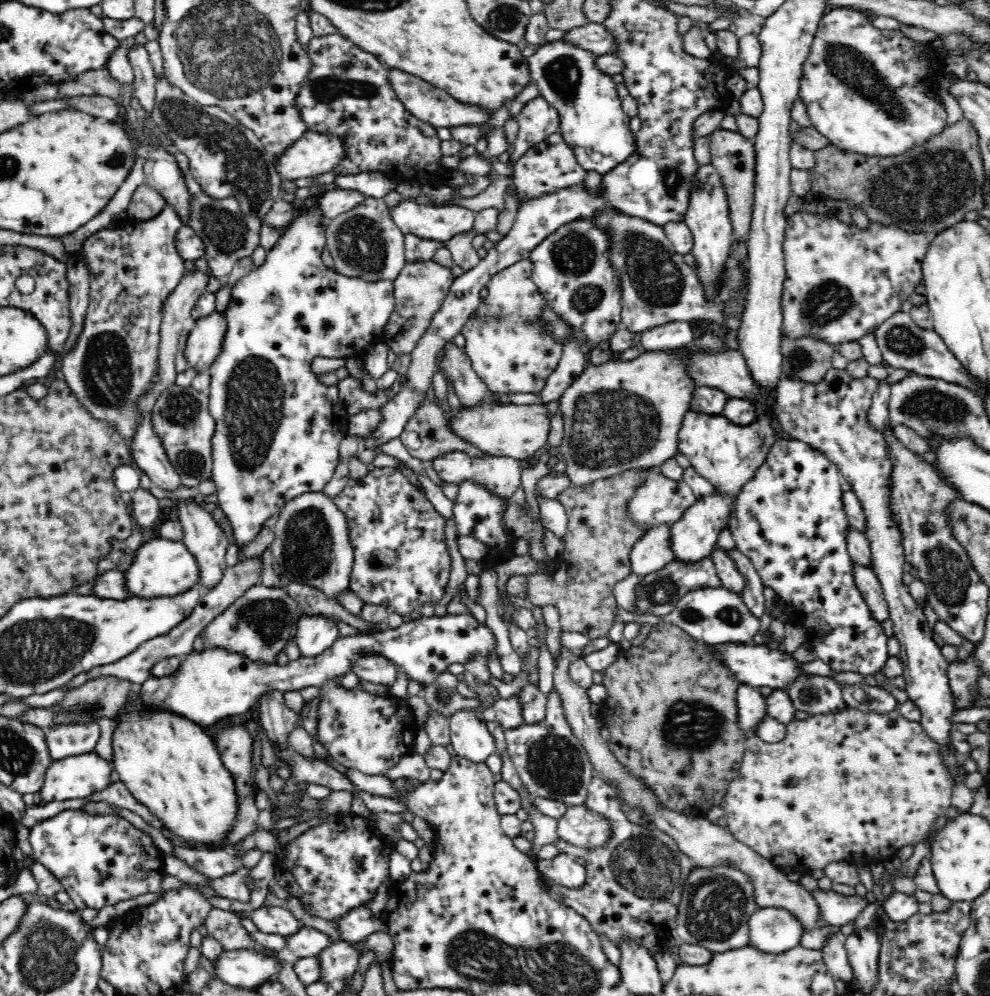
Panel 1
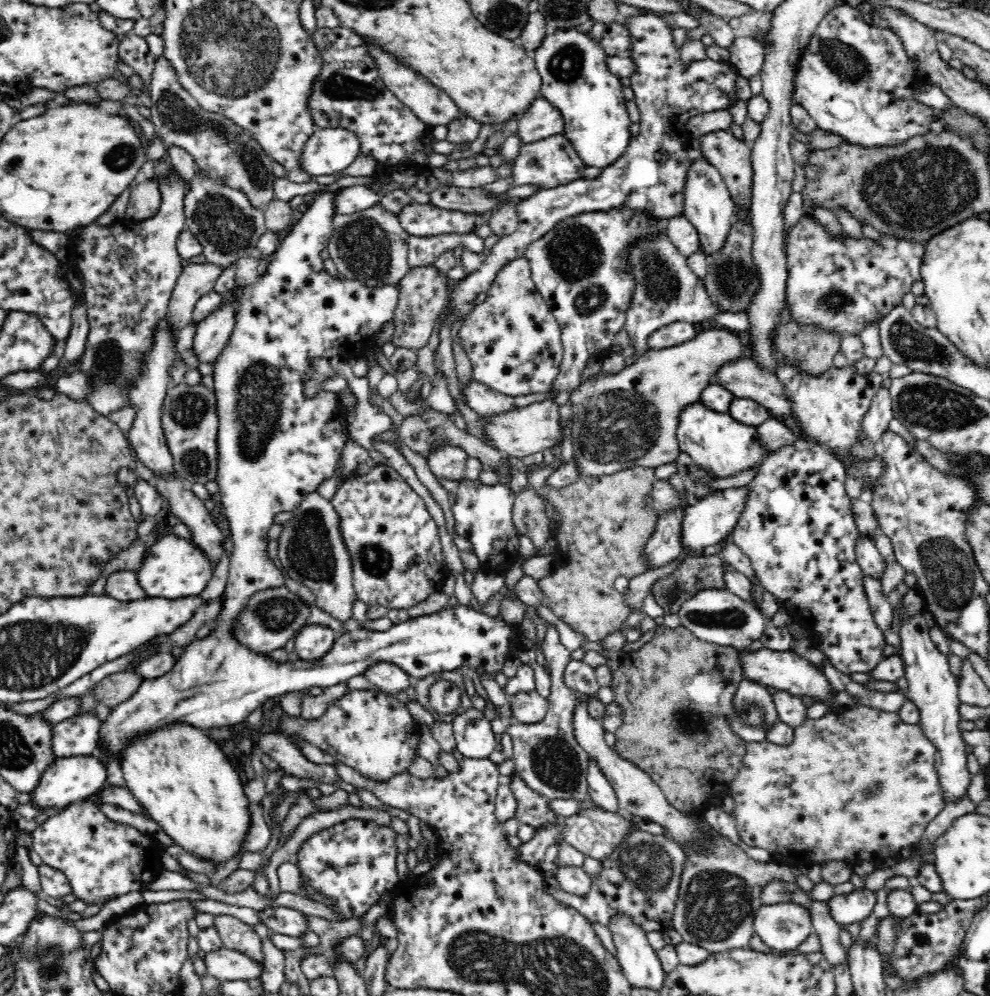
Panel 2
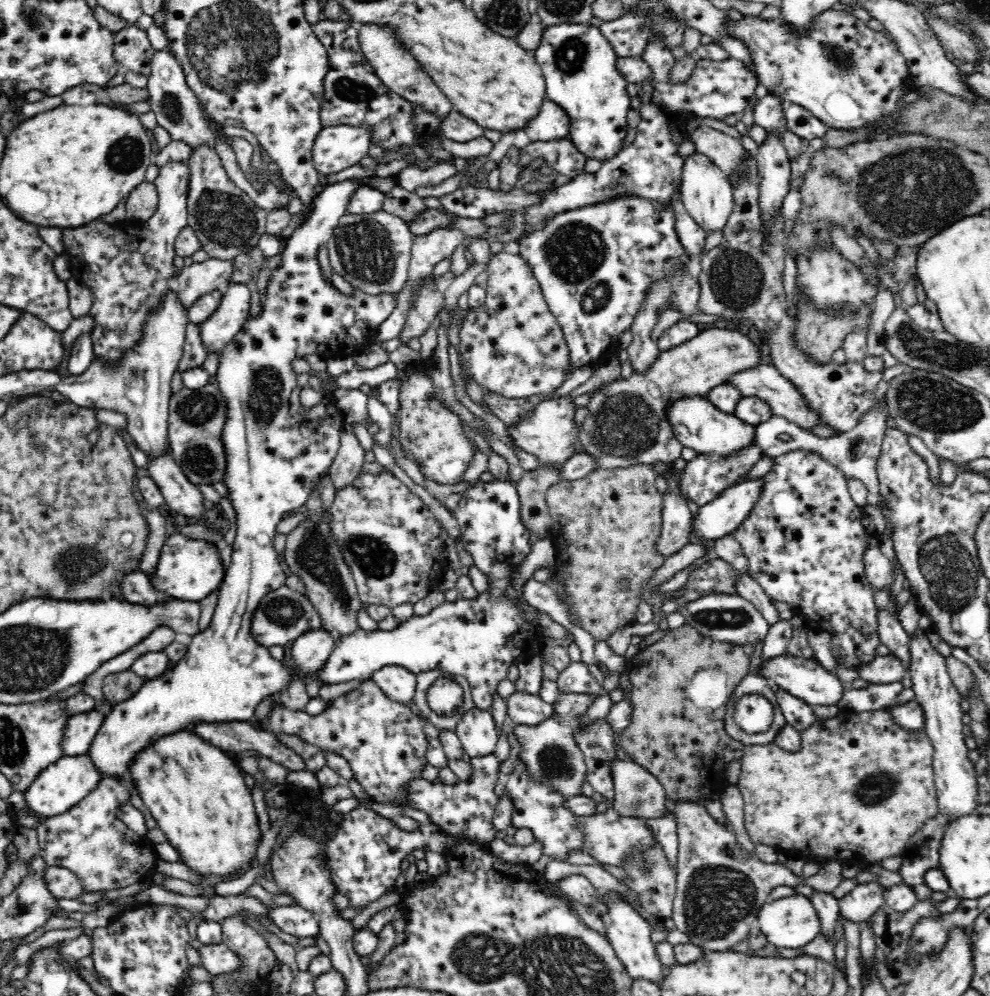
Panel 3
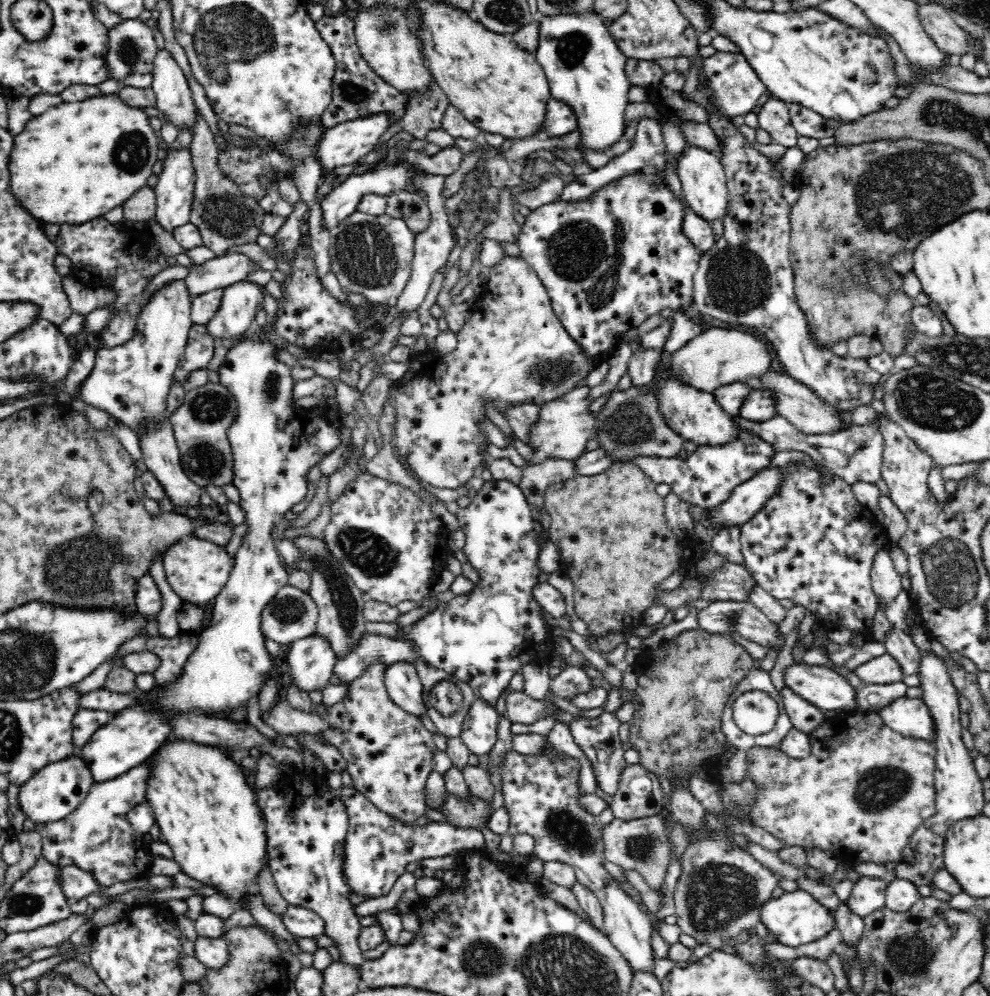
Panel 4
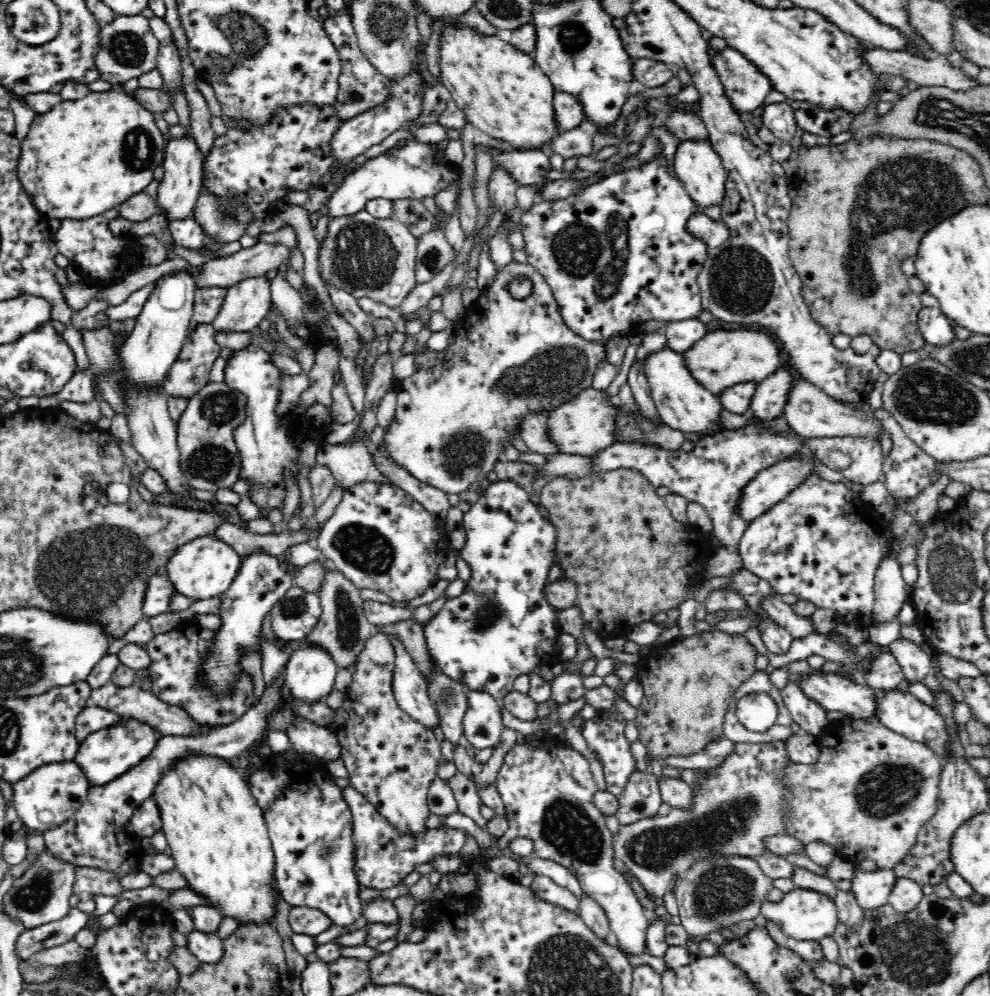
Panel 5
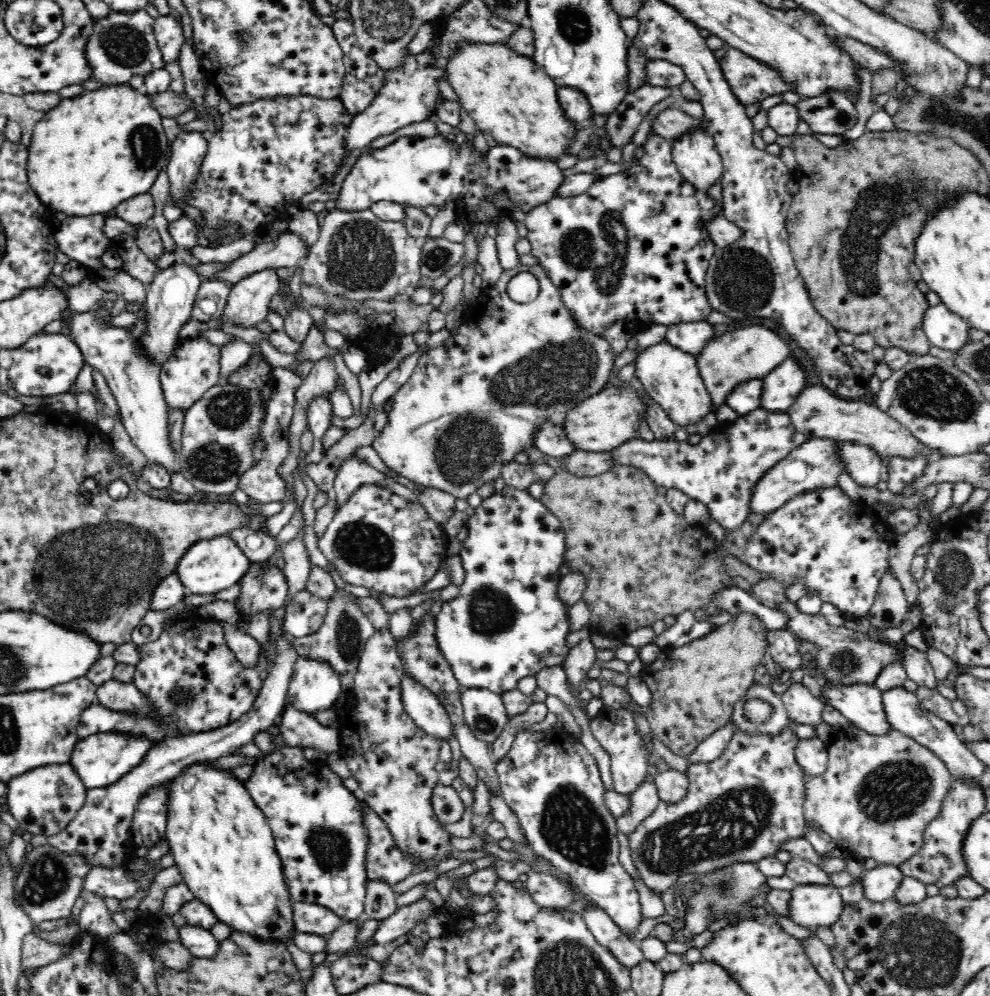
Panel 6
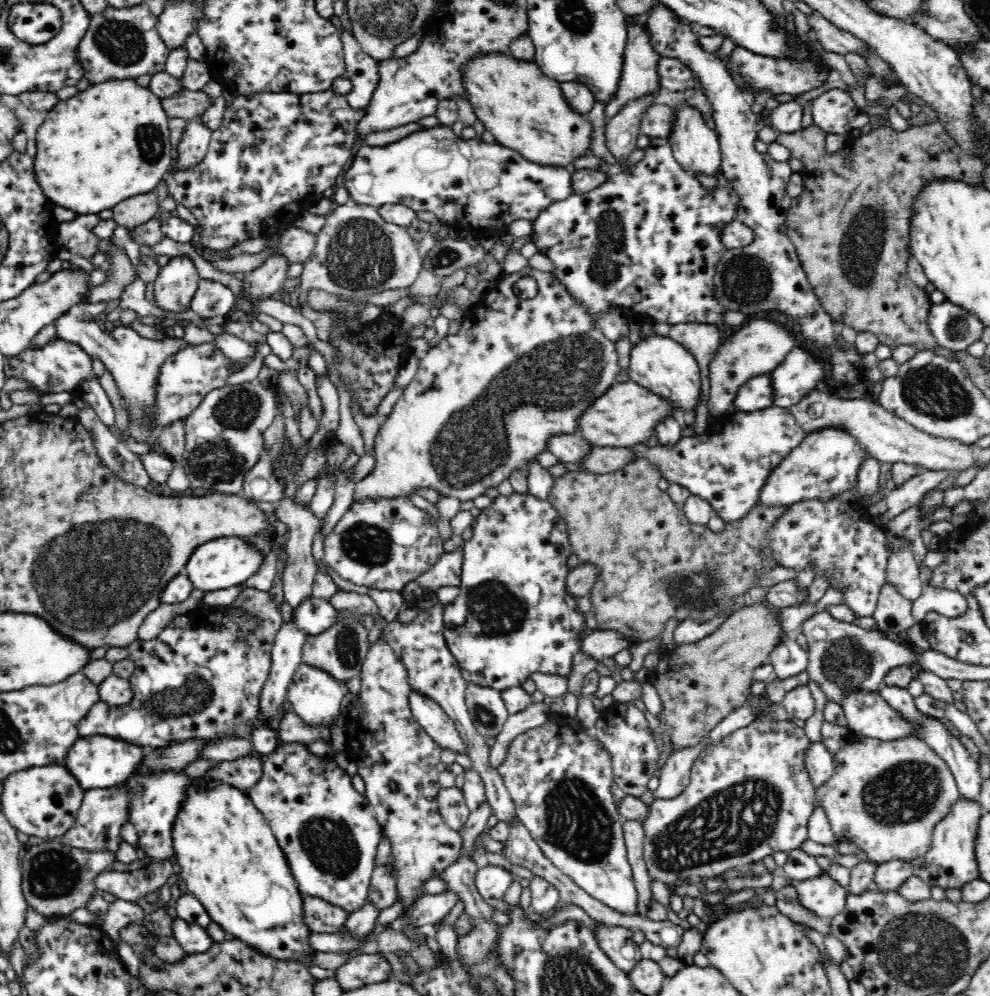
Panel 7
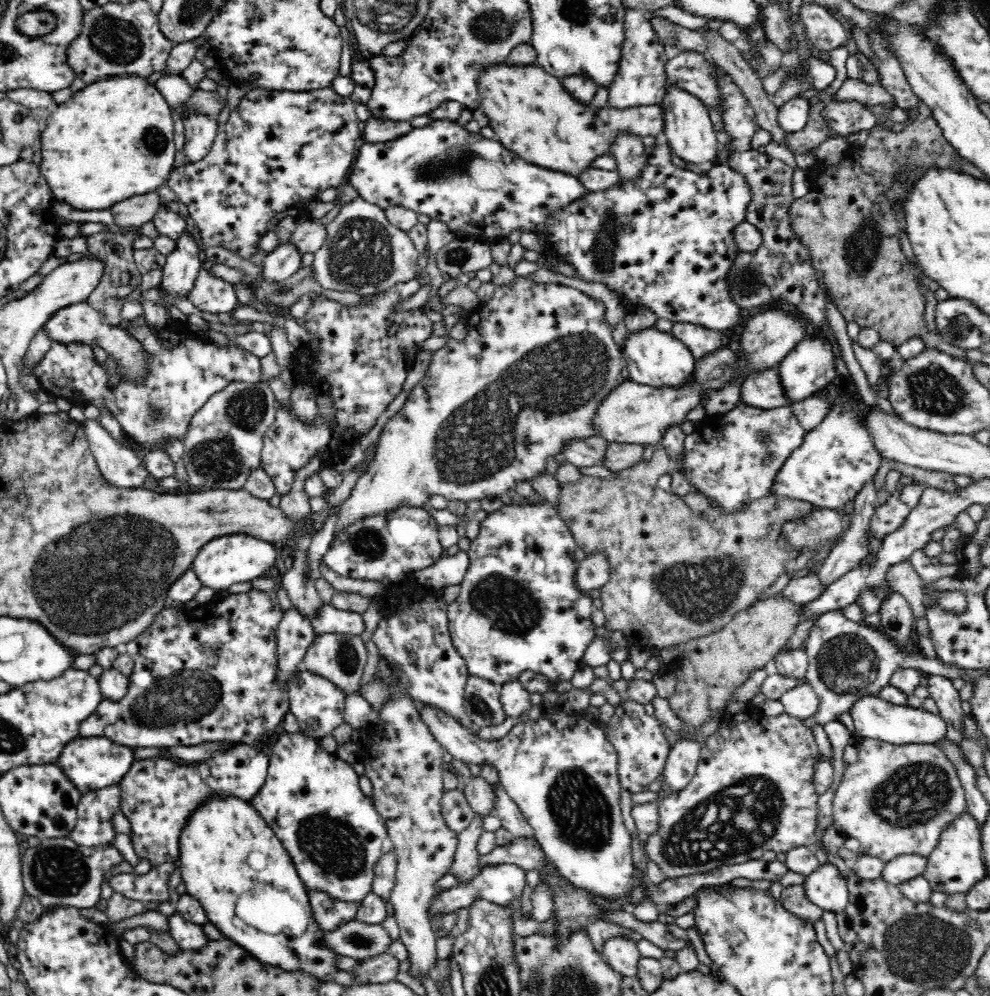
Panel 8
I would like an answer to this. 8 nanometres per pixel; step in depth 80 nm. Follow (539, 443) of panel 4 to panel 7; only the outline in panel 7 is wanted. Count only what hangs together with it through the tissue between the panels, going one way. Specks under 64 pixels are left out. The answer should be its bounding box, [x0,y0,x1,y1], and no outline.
[576,380,678,447]

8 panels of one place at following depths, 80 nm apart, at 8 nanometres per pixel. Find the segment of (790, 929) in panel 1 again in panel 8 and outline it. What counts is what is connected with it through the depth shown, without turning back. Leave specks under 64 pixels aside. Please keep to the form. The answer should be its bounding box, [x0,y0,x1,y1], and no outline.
[803,865,848,912]

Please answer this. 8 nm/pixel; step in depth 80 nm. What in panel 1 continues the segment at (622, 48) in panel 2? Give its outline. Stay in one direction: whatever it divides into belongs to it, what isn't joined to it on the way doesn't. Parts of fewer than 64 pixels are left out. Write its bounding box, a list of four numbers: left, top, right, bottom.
[562,23,612,55]

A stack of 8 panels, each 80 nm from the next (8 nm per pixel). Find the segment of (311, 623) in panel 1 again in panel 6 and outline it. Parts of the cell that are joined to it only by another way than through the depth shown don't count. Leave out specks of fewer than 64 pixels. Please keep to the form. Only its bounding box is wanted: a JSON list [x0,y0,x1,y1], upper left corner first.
[287,656,340,715]

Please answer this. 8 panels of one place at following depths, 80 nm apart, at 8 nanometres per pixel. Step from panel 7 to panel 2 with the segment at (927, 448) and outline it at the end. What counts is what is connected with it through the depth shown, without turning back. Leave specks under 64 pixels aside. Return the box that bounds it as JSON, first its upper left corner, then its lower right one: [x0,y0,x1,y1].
[710,357,792,417]

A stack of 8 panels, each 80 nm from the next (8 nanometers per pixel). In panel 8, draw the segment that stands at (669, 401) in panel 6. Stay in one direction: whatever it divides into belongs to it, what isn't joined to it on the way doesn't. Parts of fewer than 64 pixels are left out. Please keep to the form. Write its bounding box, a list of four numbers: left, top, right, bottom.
[623,328,697,389]

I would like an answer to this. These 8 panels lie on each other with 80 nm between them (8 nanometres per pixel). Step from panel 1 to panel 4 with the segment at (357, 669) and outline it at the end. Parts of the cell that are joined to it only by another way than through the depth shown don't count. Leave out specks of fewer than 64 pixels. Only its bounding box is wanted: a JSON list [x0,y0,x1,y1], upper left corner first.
[383,662,424,717]

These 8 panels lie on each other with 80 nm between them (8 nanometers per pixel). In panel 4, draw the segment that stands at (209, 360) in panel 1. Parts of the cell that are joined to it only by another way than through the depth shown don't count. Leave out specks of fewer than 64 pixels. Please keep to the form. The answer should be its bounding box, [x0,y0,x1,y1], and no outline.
[205,281,262,342]

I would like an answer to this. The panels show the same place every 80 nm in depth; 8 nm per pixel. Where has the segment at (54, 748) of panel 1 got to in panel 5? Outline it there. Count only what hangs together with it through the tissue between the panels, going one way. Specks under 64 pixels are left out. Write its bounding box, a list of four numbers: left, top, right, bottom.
[75,706,124,743]

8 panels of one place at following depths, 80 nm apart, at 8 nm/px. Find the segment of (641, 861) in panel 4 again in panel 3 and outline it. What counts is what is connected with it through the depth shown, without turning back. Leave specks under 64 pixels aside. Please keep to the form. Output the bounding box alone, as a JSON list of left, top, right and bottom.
[576,808,655,866]

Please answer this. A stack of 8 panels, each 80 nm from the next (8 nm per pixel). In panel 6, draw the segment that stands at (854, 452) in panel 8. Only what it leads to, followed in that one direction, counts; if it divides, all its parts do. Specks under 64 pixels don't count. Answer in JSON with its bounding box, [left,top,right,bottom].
[748,438,843,515]

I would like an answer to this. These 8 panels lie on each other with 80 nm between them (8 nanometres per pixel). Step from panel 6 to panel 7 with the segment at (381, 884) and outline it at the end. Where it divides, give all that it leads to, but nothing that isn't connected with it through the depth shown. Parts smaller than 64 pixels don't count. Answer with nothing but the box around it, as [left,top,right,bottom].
[367,867,399,913]

